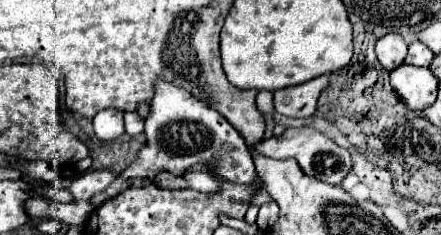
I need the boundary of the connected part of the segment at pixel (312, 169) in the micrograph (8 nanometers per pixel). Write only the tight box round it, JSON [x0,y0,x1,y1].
[257,127,353,185]

